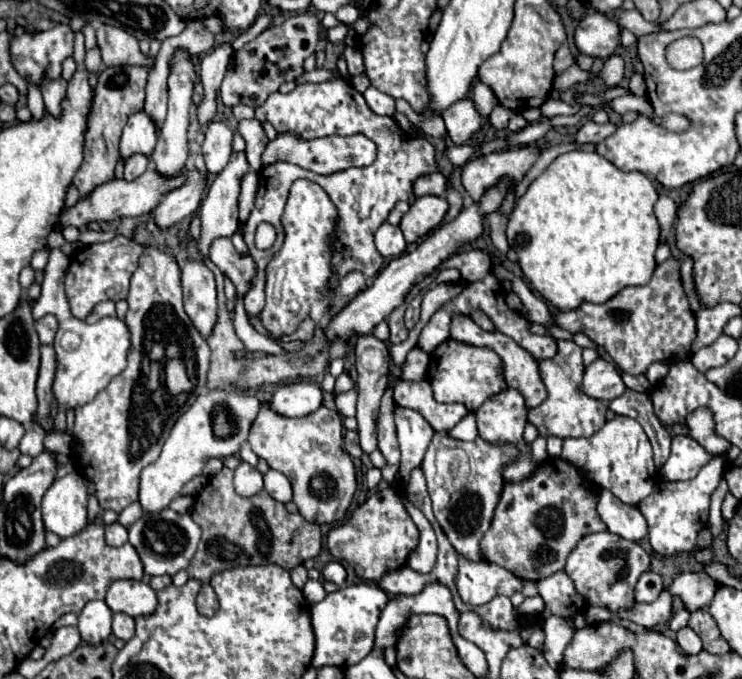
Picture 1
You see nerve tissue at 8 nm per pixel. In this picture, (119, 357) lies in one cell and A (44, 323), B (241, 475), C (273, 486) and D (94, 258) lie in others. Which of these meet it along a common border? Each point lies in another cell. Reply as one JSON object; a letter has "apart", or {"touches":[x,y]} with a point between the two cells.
{"A":{"touches":[56,320]},"B":"apart","C":"apart","D":{"touches":[66,295]}}

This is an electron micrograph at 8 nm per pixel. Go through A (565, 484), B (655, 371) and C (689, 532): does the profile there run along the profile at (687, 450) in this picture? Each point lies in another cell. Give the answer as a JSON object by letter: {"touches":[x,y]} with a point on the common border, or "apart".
{"A":"apart","B":"apart","C":{"touches":[689,478]}}

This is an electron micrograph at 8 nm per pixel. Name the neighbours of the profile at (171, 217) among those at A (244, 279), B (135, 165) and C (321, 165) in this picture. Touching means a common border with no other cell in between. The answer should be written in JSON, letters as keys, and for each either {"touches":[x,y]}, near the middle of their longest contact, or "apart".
{"A":"apart","B":"apart","C":"apart"}

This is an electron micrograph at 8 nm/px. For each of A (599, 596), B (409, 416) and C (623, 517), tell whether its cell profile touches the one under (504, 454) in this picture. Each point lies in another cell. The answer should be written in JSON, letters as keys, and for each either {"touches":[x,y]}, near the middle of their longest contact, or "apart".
{"A":"apart","B":{"touches":[426,449]},"C":"apart"}

